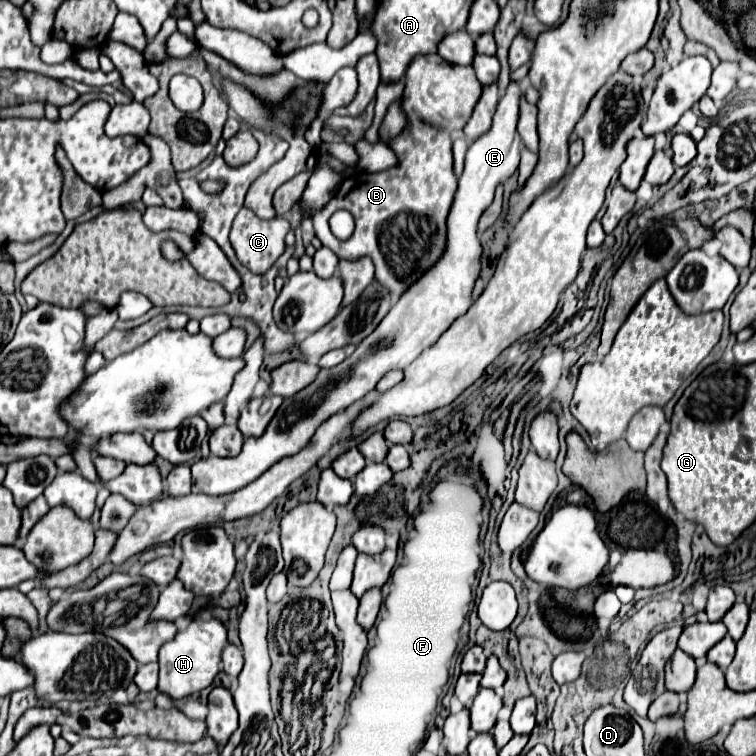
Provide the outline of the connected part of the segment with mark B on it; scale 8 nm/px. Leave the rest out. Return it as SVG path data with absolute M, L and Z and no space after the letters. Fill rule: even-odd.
M439 54L417 56L405 74L403 110L407 114L407 126L389 144L397 154L397 166L375 174L355 172L347 182L343 180L335 198L325 206L325 212L313 218L315 234L321 244L343 260L353 262L369 256L375 264L377 282L387 288L393 298L401 298L445 252L447 216L457 194L449 134L451 130L463 130L481 92L483 86L477 82L473 68L449 66ZM341 208L349 210L355 218L355 232L349 240L339 240L329 232L329 218Z

